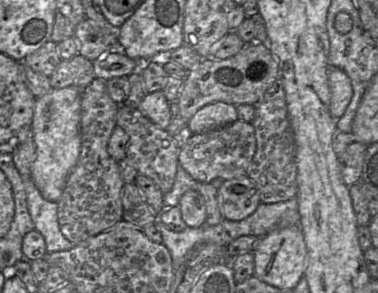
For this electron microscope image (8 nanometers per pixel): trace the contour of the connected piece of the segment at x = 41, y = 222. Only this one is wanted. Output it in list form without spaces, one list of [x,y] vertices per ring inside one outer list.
[[[21,177],[24,185],[24,189],[27,196],[27,206],[31,219],[34,223],[35,230],[40,232],[45,240],[46,249],[48,253],[67,251],[72,249],[75,245],[64,237],[60,230],[60,225],[58,223],[58,203],[51,202],[44,199],[34,184],[31,177]]]

